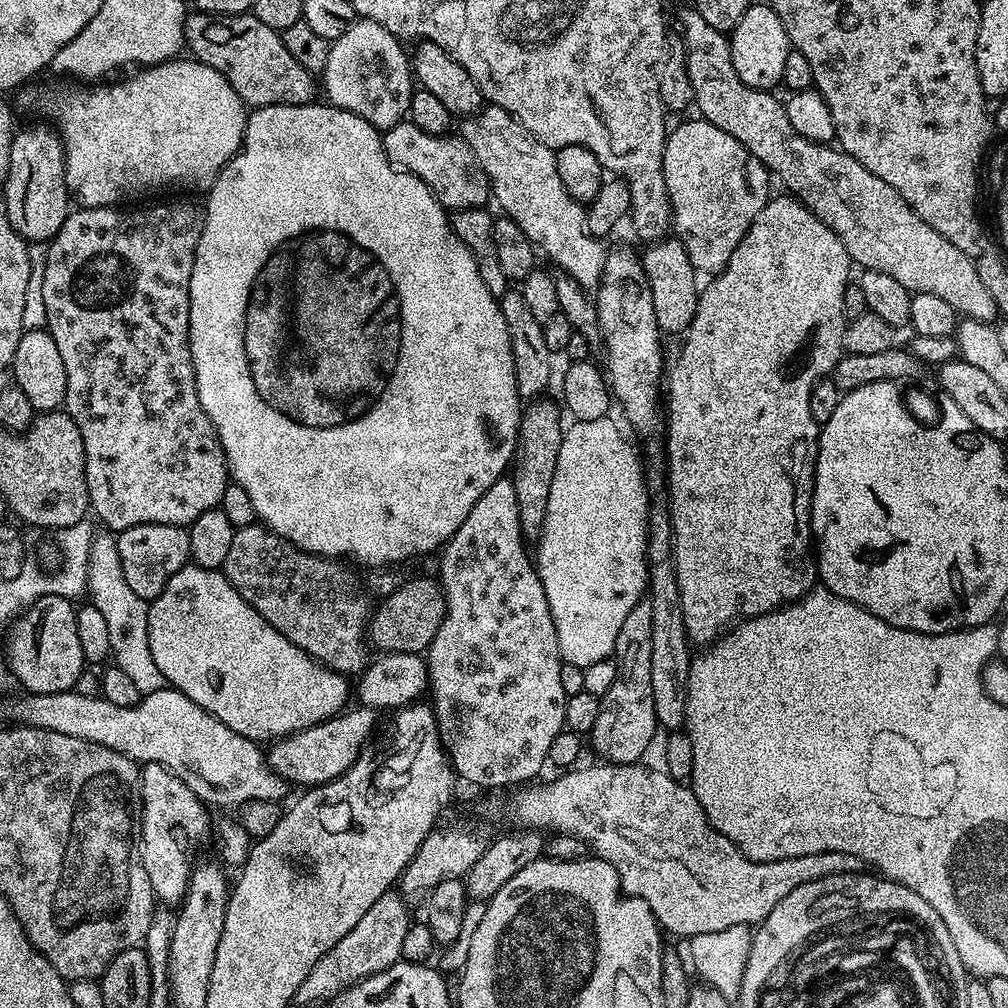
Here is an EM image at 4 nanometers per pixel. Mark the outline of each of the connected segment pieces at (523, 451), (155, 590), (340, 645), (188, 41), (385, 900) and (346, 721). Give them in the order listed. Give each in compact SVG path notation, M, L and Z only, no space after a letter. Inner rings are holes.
M537 398L523 409L520 435L510 465L514 498L518 502L520 532L528 542L535 542L540 538L542 522L546 520L546 502L550 502L550 486L554 482L554 466L558 466L558 450L565 434L565 429L560 428L561 405L548 399Z
M139 524L116 536L118 558L122 562L122 574L126 574L126 586L146 602L162 594L166 582L178 574L190 560L190 538L187 527L179 524Z
M257 522L236 529L222 571L234 590L238 590L244 601L258 610L278 634L302 649L317 664L352 678L370 663L365 636L374 608L371 603L368 605L369 593L362 588L360 592L356 576L347 566L336 558L303 552Z
M193 11L184 21L184 42L187 51L206 66L218 70L249 109L275 104L311 104L317 99L318 84L286 50L281 33L266 26L257 16L210 16Z
M394 890L378 898L378 901L366 910L361 921L350 930L350 934L346 938L340 939L314 964L306 981L302 982L302 986L299 987L295 1003L306 1006L318 1002L327 1003L340 992L344 992L350 986L369 977L370 974L380 973L399 963L403 939L410 923L410 918L406 916L406 906L403 900L405 901Z
M349 707L343 714L332 716L321 724L295 732L293 736L285 736L284 739L275 741L269 747L272 749L267 749L266 752L266 759L272 771L278 773L283 780L288 781L289 785L315 786L330 782L341 776L346 770L350 770L356 759L360 757L361 748L369 743L378 724L377 709L355 707Z

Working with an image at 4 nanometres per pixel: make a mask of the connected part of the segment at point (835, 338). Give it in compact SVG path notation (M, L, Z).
M783 194L784 196L773 195L767 202L766 206L762 206L762 210L758 214L758 218L754 218L754 222L750 226L750 230L746 230L746 234L742 238L742 242L738 242L738 250L734 250L734 254L730 254L730 262L723 270L718 273L708 285L703 285L700 292L700 301L696 307L696 316L692 319L692 325L689 326L686 335L683 337L684 345L680 348L680 357L676 360L676 365L671 365L670 371L666 376L666 396L668 392L668 412L666 408L666 428L668 424L668 448L666 444L666 496L668 512L672 515L672 563L678 582L678 594L682 598L682 618L686 624L688 639L693 645L704 644L703 646L711 646L729 631L737 622L743 621L745 618L754 616L764 616L768 612L775 612L784 607L786 604L795 604L805 596L807 592L811 592L818 584L818 569L816 566L816 558L814 555L814 537L812 535L812 487L816 485L816 445L820 443L821 425L816 423L816 419L810 414L810 394L814 390L814 386L822 379L831 377L834 366L840 360L840 357L845 355L844 351L844 325L846 317L844 315L844 295L850 283L848 275L854 271L852 259L848 256L846 246L842 246L842 242L834 234L834 230L828 224L823 224L817 216L811 212L808 207L801 204L795 196L791 194Z

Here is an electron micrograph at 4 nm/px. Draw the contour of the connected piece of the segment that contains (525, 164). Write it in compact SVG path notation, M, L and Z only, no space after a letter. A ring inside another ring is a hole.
M484 106L463 122L465 124L458 128L459 135L474 150L479 165L487 174L491 195L498 200L500 210L522 227L537 249L543 255L545 252L560 267L563 275L574 278L574 282L578 282L585 290L595 289L604 276L606 248L600 245L603 244L601 237L590 234L585 205L570 198L566 186L562 186L562 178L558 178L555 151L532 136L509 112L495 106Z

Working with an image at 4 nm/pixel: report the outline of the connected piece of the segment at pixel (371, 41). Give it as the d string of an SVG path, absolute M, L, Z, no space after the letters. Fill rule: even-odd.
M363 18L357 19L350 25L342 38L331 41L326 58L326 66L322 73L322 92L326 95L327 103L333 108L341 108L350 114L358 114L358 118L366 118L376 128L387 130L399 124L408 116L408 107L414 91L413 69L409 53L404 53L405 45L397 40L390 30L378 26L378 22L370 22Z

